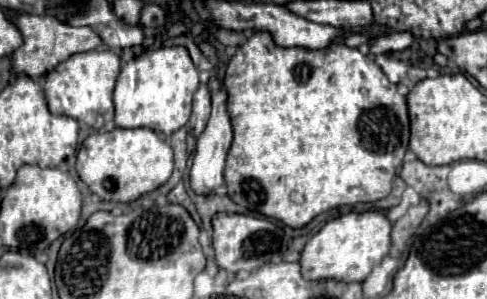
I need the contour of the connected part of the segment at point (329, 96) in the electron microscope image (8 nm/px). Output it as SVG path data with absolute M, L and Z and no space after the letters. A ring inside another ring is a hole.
M257 31L251 39L247 39L237 53L231 57L225 79L223 79L225 91L227 91L227 113L231 117L233 125L233 143L227 155L227 193L229 197L255 213L263 213L265 217L283 221L289 227L305 227L315 215L331 211L341 205L355 205L355 203L367 203L377 201L389 195L393 179L397 177L397 167L403 161L403 155L407 151L409 143L409 115L407 115L407 101L403 95L397 93L397 87L385 77L381 67L363 55L359 49L351 49L341 43L331 43L325 49L305 49L305 47L277 47L267 31Z

